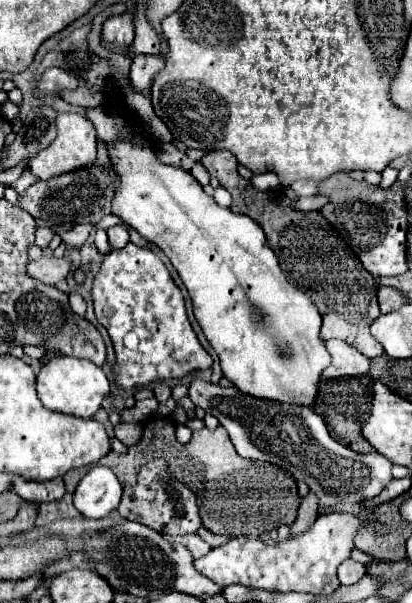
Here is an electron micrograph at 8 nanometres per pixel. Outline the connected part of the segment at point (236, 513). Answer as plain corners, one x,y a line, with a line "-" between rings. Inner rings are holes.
171,416
151,418
143,424
143,434
137,444
129,446
123,454
111,450
99,464
115,470
123,486
133,486
139,468
159,456
169,462
175,478
195,492
203,526
213,534
259,536
263,532
277,530
281,524
291,524
297,518
301,498
297,494
295,478
275,464
241,458
223,426
215,430
207,427
195,430
187,444
179,444

